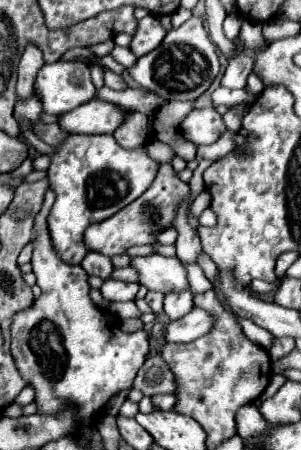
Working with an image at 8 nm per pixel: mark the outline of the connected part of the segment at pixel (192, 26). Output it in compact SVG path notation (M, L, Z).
M192 16L180 28L170 30L158 48L138 58L128 72L134 82L162 96L164 100L196 100L210 88L212 80L218 76L220 62L218 62L216 46L210 42L202 26L202 20Z

